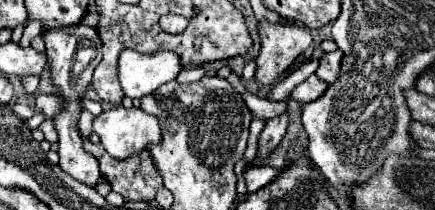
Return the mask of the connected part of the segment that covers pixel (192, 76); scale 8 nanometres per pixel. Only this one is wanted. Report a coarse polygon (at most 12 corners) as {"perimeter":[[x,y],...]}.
{"perimeter":[[184,67],[176,83],[194,83],[204,77],[204,67]]}

